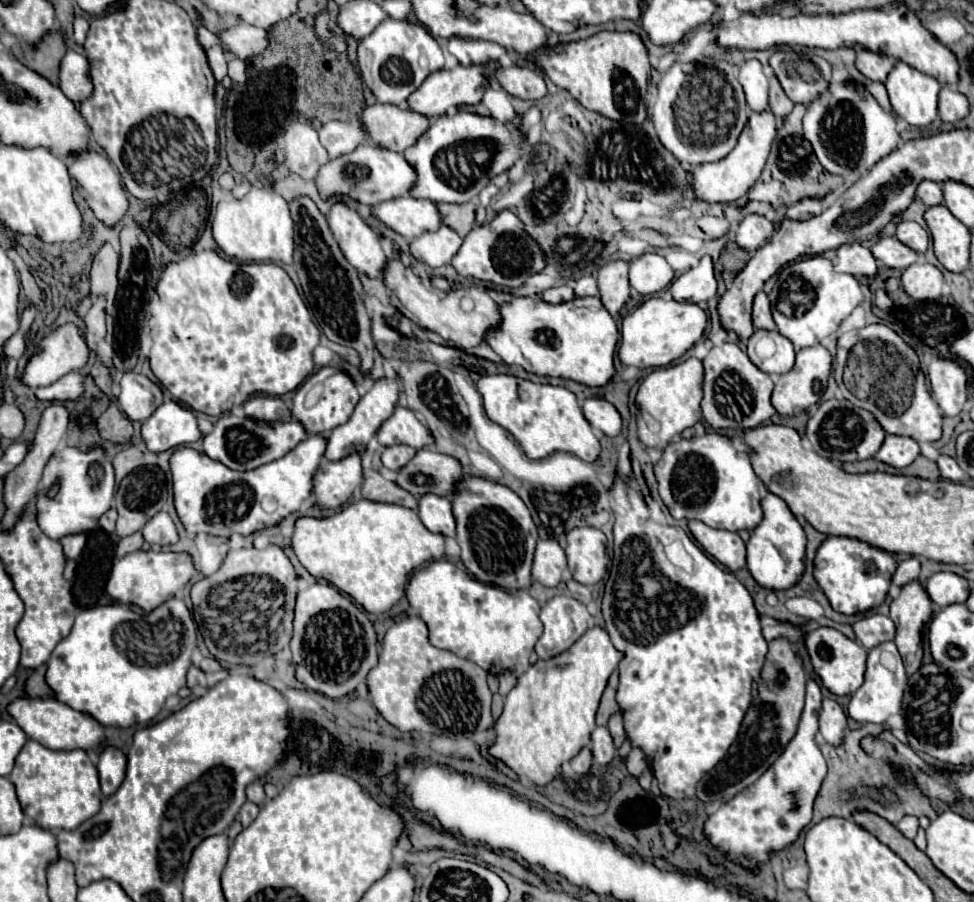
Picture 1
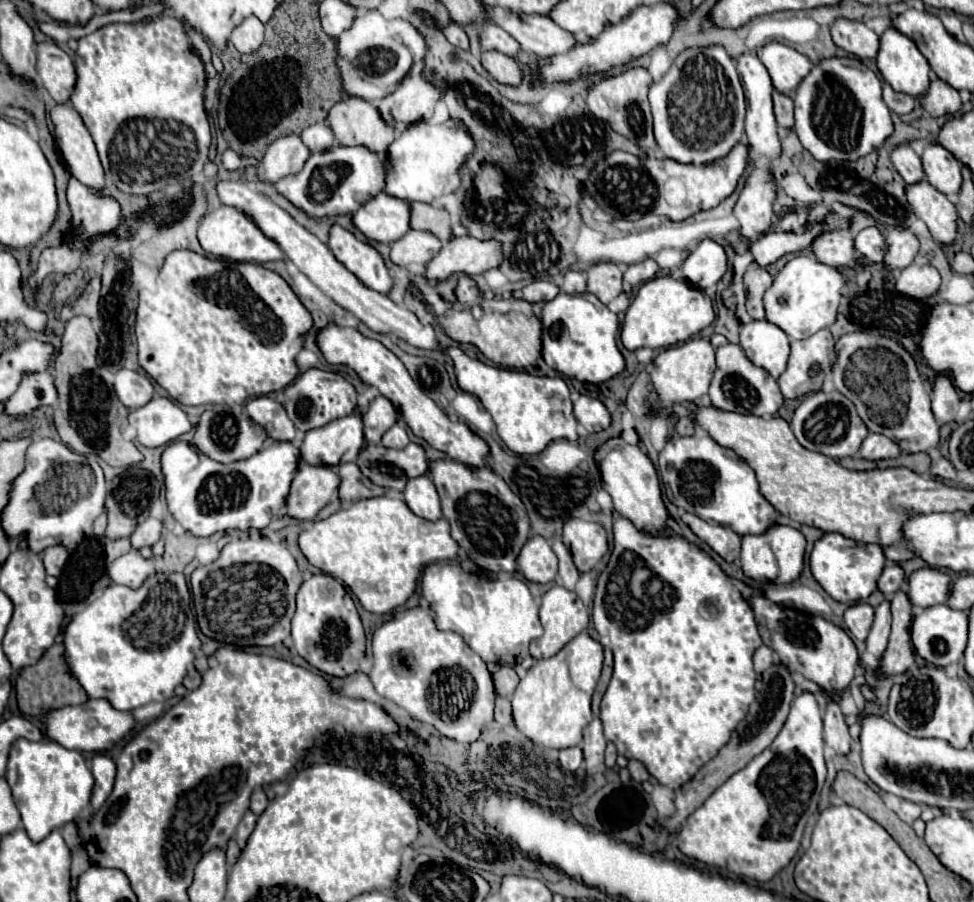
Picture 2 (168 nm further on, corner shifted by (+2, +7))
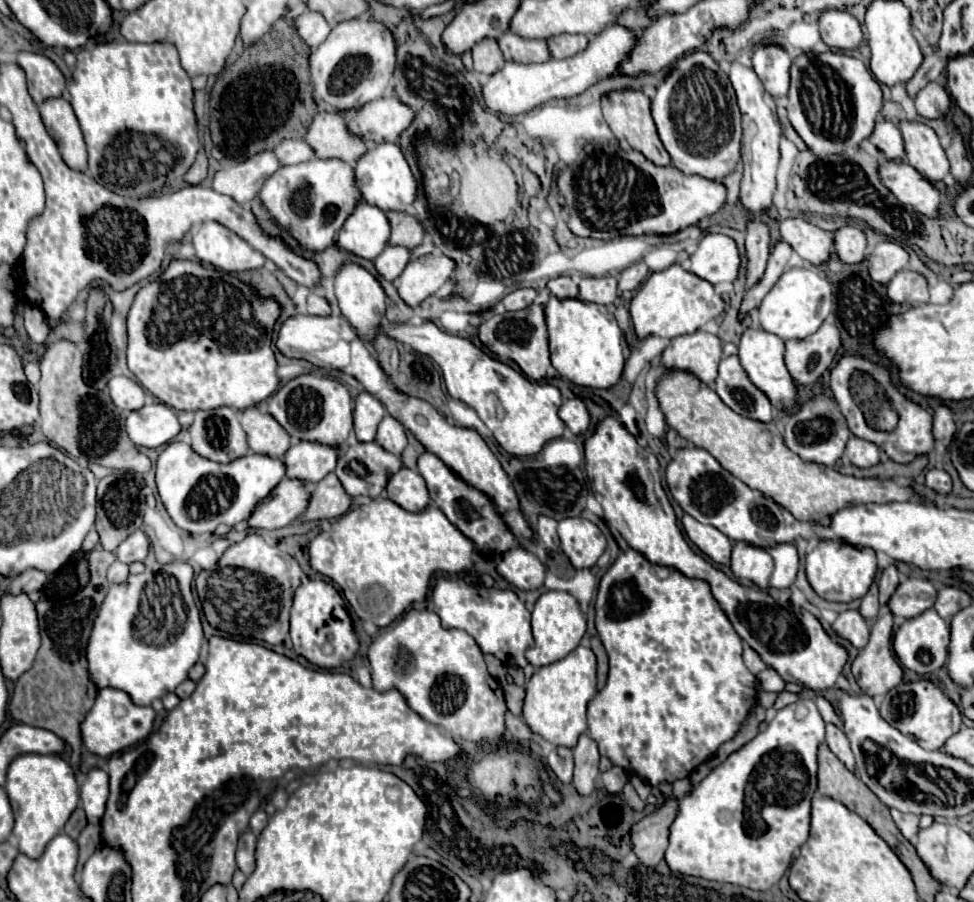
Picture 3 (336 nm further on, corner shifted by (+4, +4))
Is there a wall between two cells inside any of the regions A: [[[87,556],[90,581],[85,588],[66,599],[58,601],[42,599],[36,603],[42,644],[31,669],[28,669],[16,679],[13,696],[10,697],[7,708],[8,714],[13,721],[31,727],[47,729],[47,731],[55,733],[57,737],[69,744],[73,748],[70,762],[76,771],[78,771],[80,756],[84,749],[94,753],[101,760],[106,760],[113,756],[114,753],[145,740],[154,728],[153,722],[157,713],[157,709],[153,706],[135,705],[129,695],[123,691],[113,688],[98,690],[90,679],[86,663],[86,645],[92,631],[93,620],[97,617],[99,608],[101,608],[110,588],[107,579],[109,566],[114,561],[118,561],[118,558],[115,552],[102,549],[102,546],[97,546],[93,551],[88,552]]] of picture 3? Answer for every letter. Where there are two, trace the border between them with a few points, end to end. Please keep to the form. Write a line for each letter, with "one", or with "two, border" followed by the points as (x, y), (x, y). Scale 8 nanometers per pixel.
A: two, border (98, 690), (92, 705), (78, 727), (80, 740), (85, 748)

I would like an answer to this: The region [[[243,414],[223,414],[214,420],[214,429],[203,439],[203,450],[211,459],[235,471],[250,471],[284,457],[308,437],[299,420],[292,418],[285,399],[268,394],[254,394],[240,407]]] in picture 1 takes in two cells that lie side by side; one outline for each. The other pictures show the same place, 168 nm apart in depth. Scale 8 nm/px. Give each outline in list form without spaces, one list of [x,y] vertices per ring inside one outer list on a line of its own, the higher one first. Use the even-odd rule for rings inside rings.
[[[254,394],[251,398],[247,398],[240,407],[243,415],[257,419],[259,421],[283,420],[288,421],[292,418],[292,411],[287,408],[285,399],[280,396],[268,394]]]
[[[235,412],[223,414],[214,420],[214,429],[203,439],[203,450],[211,459],[235,471],[250,471],[261,467],[271,461],[284,457],[291,449],[297,447],[301,441],[308,437],[303,424],[295,418],[291,420],[259,421],[240,414],[237,419]]]

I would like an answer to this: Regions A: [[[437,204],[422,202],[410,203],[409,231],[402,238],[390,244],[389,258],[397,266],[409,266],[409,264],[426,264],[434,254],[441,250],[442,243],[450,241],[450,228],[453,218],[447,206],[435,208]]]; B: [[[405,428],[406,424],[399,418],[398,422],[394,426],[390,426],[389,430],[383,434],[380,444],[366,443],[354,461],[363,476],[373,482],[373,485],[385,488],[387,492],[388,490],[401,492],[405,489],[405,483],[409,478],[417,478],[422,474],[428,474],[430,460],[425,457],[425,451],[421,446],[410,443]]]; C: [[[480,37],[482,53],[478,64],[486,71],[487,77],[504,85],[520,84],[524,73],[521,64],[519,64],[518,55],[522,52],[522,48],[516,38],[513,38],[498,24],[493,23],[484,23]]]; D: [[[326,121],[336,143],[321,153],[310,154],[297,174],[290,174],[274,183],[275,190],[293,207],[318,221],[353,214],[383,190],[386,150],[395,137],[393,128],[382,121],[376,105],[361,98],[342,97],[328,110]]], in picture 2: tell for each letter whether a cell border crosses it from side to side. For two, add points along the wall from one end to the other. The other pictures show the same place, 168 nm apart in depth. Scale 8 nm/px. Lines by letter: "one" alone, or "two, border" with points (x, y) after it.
A: two, border (410, 229), (429, 232), (442, 242)
B: two, border (410, 443), (407, 443), (402, 448), (387, 447), (379, 444)
C: two, border (482, 51), (484, 49), (496, 49), (517, 60)
D: two, border (336, 143), (362, 145), (374, 152), (384, 162)

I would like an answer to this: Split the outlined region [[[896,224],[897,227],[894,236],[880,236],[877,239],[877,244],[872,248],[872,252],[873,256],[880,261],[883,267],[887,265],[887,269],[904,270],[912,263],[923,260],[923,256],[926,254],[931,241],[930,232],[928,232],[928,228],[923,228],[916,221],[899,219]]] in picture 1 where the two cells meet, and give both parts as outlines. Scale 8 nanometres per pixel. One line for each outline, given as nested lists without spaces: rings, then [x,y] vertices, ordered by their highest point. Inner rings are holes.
[[[899,219],[896,224],[897,227],[894,237],[923,257],[931,241],[928,228],[923,228],[916,221],[904,219]]]
[[[880,236],[877,239],[877,244],[872,248],[872,252],[883,267],[887,265],[887,269],[904,270],[912,263],[923,260],[922,255],[901,243],[894,236]]]

